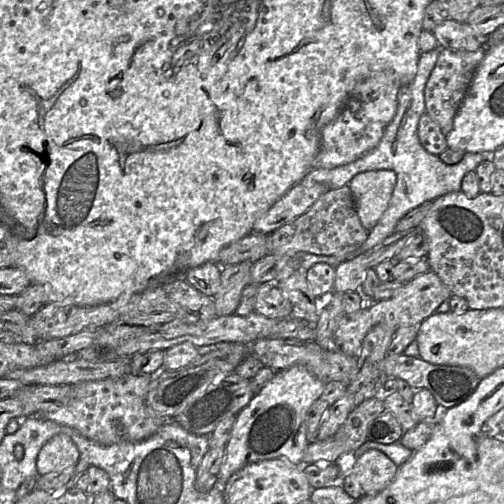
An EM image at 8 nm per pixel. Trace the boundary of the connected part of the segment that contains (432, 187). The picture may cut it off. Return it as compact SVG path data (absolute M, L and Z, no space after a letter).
M441 47L429 52L421 53L418 59L417 72L412 82L399 88L397 95L397 110L386 126L383 136L377 146L357 160L334 168L312 168L300 181L305 186L322 184L329 190L348 185L357 174L375 171L392 170L396 174L396 183L388 206L377 224L369 231L366 241L356 250L345 255L315 255L310 253L298 254L298 270L306 272L317 263L326 263L336 268L340 264L353 260L366 253L373 247L381 244L387 237L395 232L395 226L409 211L418 207L425 201L435 199L451 192L461 190L461 181L465 174L475 171L477 166L489 158L492 153L466 153L462 160L454 165L447 165L437 155L428 153L421 145L418 137L418 123L420 117L426 112L424 102L424 89L427 80L436 64Z

